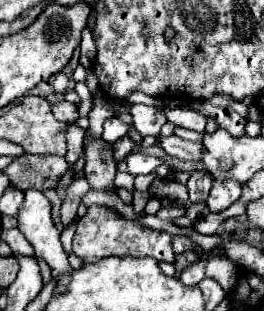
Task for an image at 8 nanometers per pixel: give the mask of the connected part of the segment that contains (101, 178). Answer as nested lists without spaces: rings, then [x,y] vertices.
[[[103,139],[99,141],[85,141],[85,177],[91,185],[91,189],[111,189],[117,193],[117,187],[113,185],[115,179],[115,161],[113,161],[113,151],[109,149],[109,143]]]

